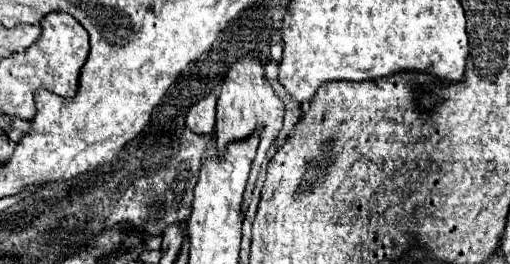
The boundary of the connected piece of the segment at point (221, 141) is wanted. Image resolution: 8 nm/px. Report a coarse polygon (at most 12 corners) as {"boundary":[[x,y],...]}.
{"boundary":[[256,56],[228,72],[216,106],[216,142],[260,130],[242,200],[246,214],[268,148],[282,130],[284,106]]}

